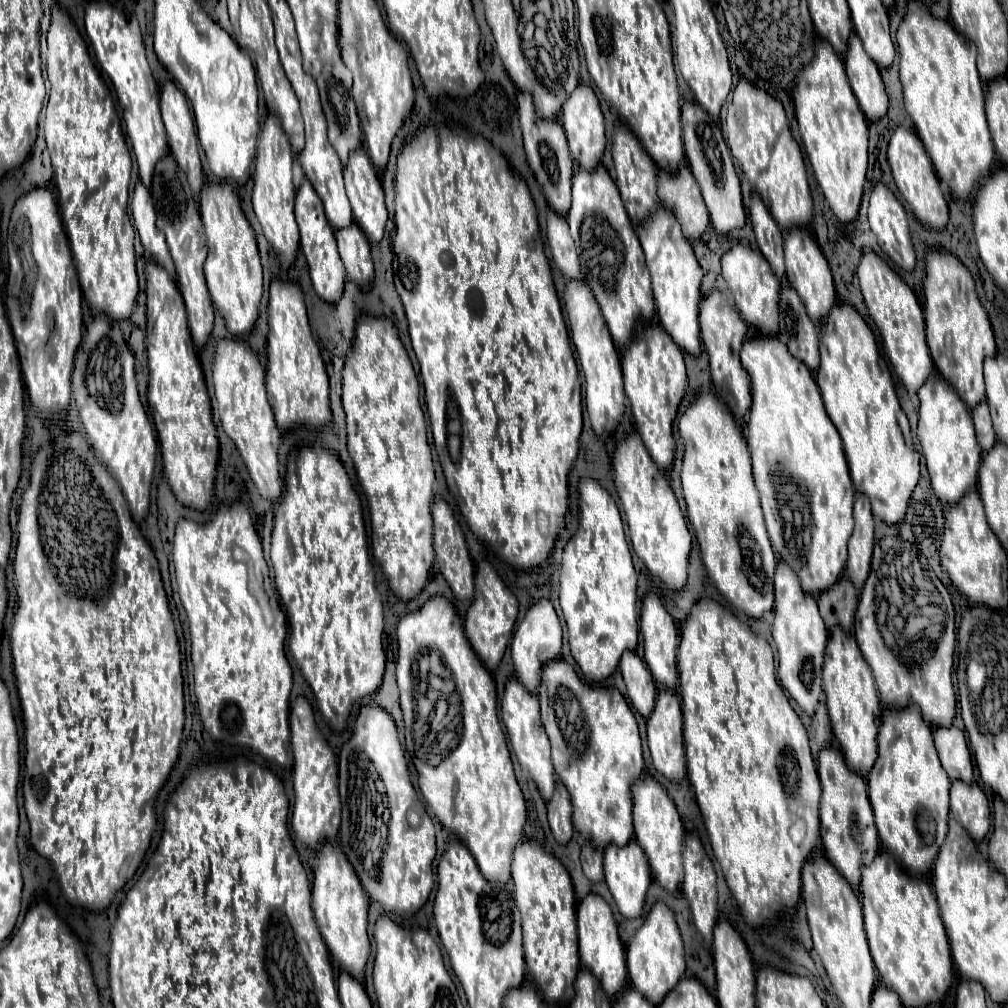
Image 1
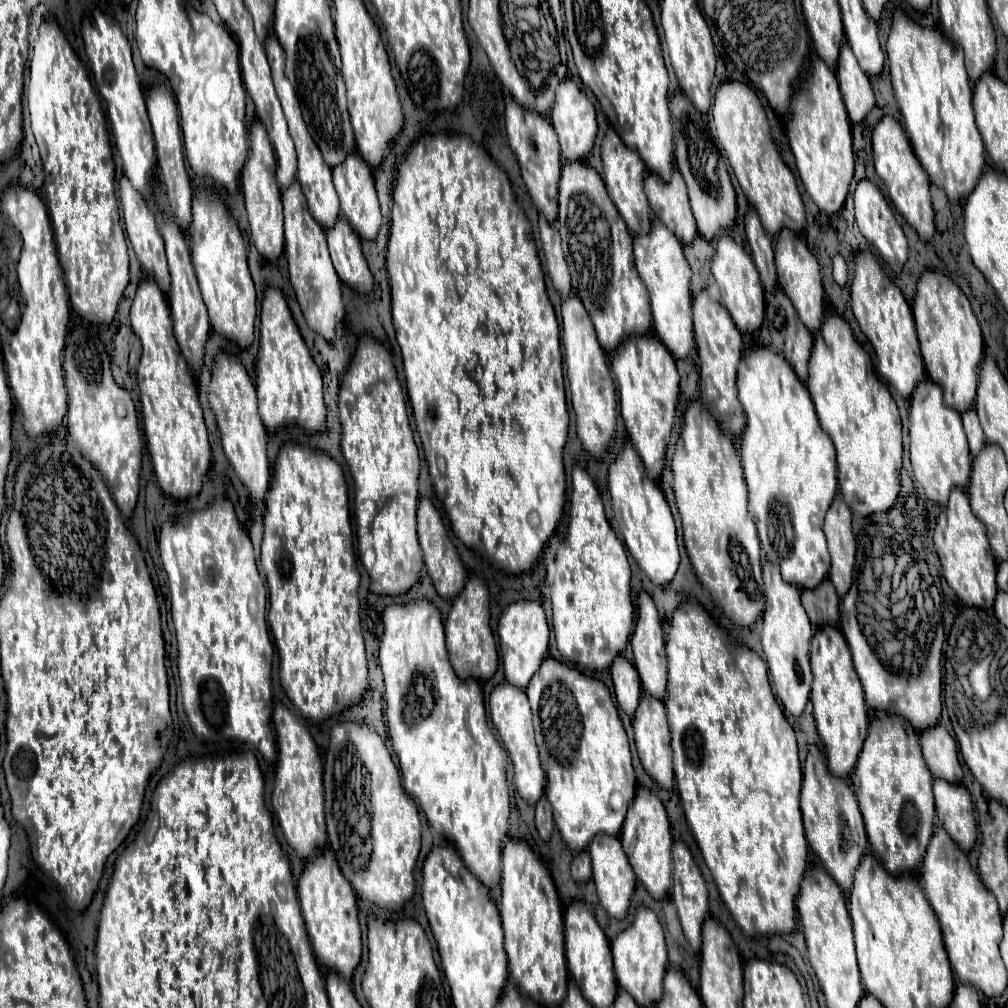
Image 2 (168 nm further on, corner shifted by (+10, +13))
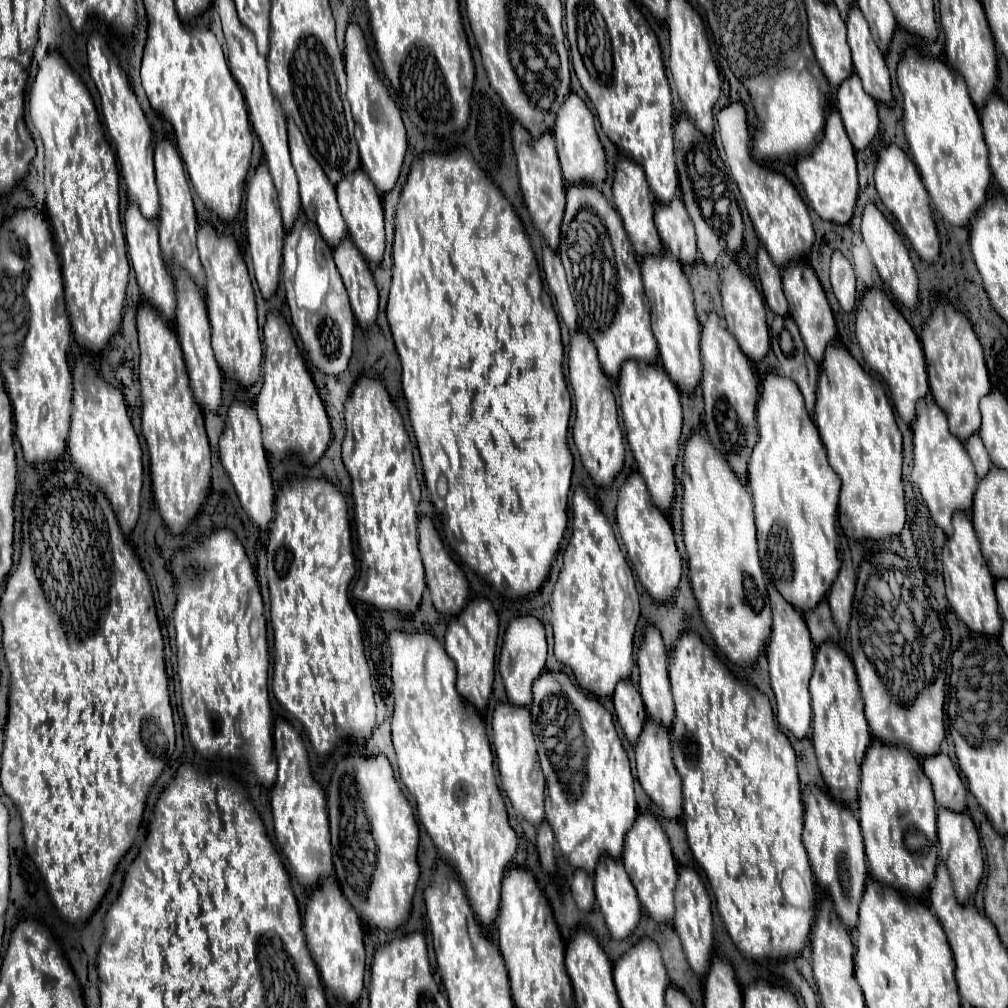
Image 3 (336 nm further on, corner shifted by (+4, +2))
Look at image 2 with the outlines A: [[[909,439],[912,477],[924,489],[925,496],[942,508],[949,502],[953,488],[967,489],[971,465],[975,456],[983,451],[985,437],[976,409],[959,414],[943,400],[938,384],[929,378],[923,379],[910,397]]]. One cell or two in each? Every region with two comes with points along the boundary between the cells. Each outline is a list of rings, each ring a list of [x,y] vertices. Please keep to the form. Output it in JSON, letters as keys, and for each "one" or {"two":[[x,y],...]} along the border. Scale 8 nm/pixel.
{"A":{"two":[[961,414],[960,418],[967,438],[968,451],[973,458]]}}

